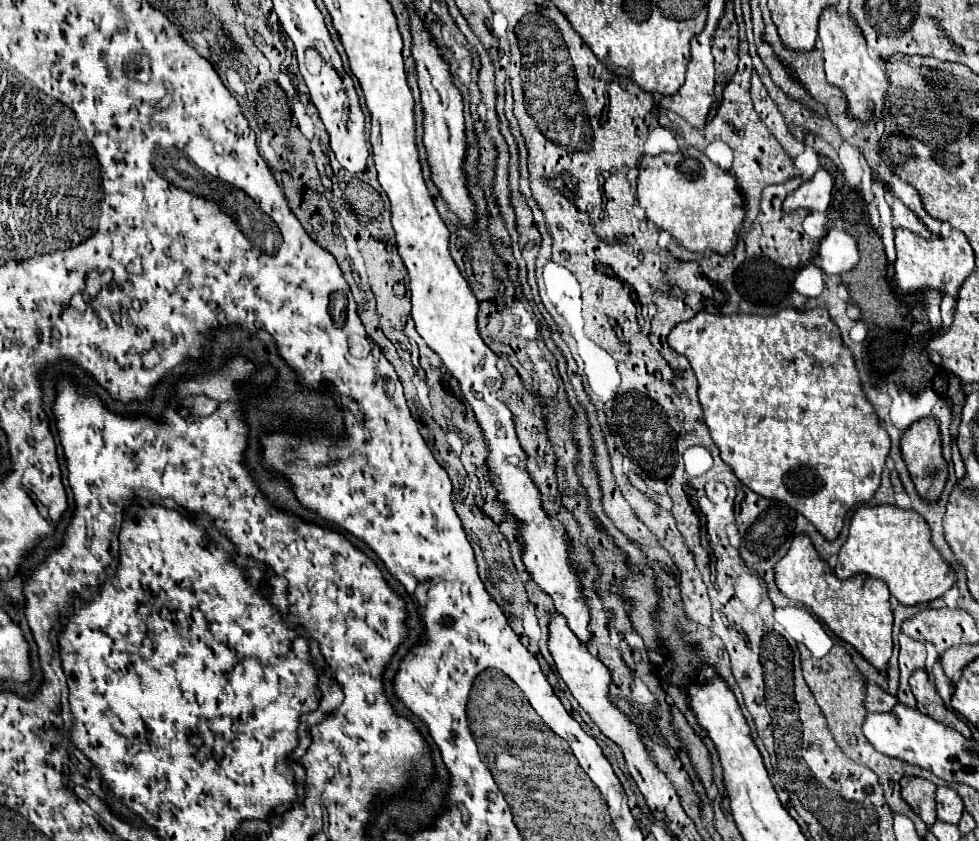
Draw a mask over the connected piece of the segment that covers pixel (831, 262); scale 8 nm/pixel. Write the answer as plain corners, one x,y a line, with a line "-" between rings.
831,229
823,237
813,263
821,267
827,275
841,275
845,271
851,271
859,263
859,249
855,237
845,231

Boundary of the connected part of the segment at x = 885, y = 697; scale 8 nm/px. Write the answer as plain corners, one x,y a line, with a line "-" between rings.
867,683
867,699
865,699
865,707
869,713
879,713
879,711
891,711
893,705
897,703
897,697
893,697
891,693
883,691
879,685
875,683

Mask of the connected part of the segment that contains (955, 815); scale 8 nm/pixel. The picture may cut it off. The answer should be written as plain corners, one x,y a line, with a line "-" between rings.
951,787
937,789
937,819
947,823
959,823
963,813
963,801

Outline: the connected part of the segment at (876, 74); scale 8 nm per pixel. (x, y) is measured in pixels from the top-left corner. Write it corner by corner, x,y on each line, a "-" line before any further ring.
827,7
821,17
819,17
819,39
821,39
821,49
823,49
823,59
825,59
825,73
829,83
837,85
847,101
849,101
849,113
857,119
869,119
871,111
869,105
883,105
887,87
889,87
889,77
887,69
879,59
873,59
867,51
865,37
853,19
851,13
839,13
837,7

